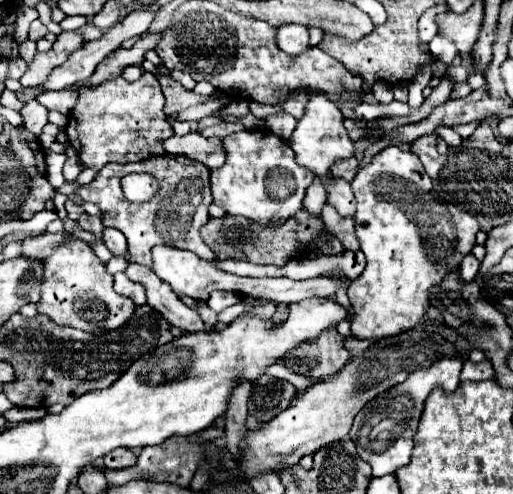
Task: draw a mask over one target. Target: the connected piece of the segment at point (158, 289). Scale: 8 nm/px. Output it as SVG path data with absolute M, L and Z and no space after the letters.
M129 264L125 270L127 278L131 282L143 284L147 290L147 304L157 310L167 322L171 322L171 326L177 326L183 332L197 332L197 330L205 330L203 320L199 318L199 314L191 308L187 308L177 294L173 294L171 286L161 282L161 278L155 276L153 270L141 266L141 264Z

